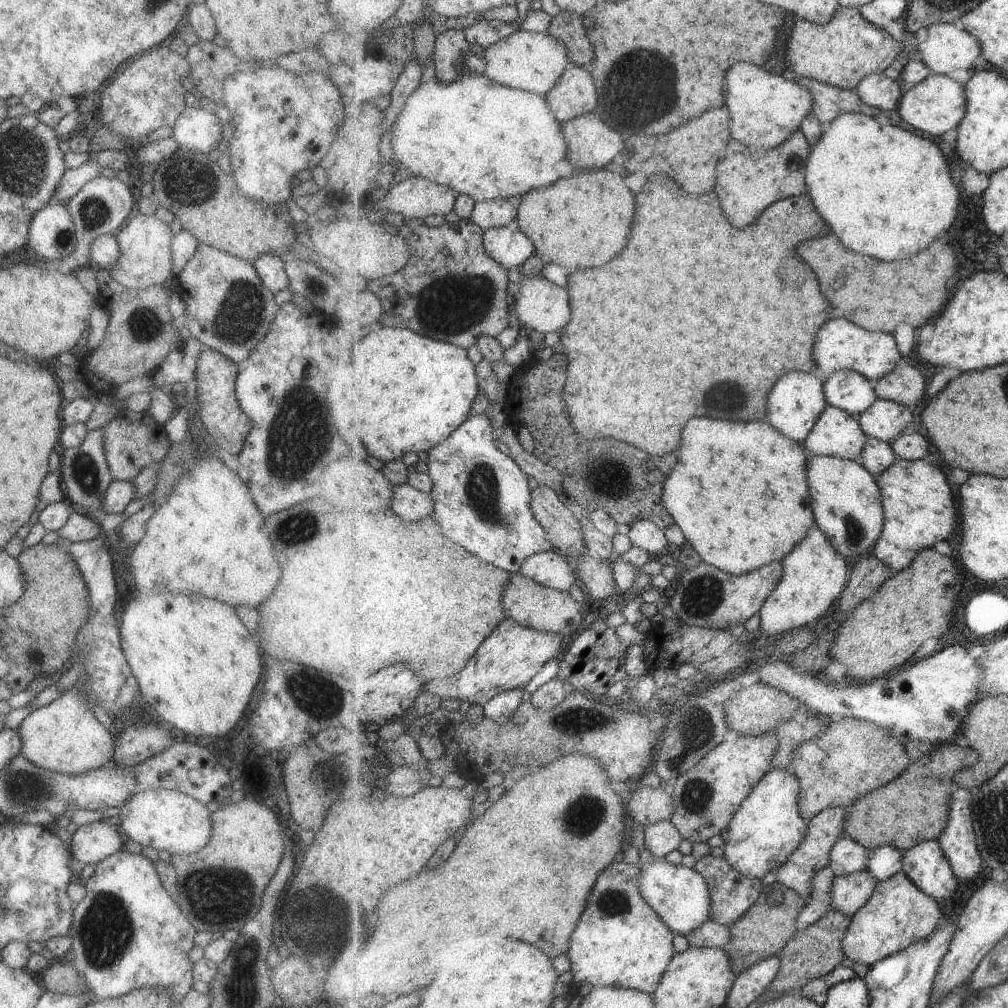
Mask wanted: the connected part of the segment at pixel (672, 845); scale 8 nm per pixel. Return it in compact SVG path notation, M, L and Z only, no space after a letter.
M662 820L644 826L644 846L657 859L663 859L670 852L677 850L679 844L685 838L683 834L677 830L677 826L673 821Z

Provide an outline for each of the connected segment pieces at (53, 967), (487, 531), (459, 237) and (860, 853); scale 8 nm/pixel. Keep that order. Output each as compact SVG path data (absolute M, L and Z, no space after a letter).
M56 960L42 972L43 986L53 993L75 996L87 990L83 976L71 963Z
M487 412L471 415L447 440L430 450L427 462L428 472L434 487L430 492L434 500L432 517L440 524L447 538L463 545L475 554L511 573L519 573L523 563L534 554L554 550L550 534L536 518L532 509L532 490L527 473L511 455L503 454L495 446L493 426Z
M470 219L438 227L423 224L406 240L411 254L401 272L361 283L383 302L380 326L408 328L466 350L476 346L479 337L494 337L507 328L509 272L487 252L482 227Z
M849 836L839 838L839 842L831 850L829 868L839 875L853 874L867 870L871 849L859 844Z

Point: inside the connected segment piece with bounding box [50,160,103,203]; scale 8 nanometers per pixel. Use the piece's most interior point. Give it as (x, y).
(73, 179)

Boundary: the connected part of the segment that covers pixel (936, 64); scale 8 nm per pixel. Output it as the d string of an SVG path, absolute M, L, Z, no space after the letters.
M939 23L928 28L928 39L918 45L923 60L937 75L964 68L974 72L975 58L983 48L979 38L956 23Z

